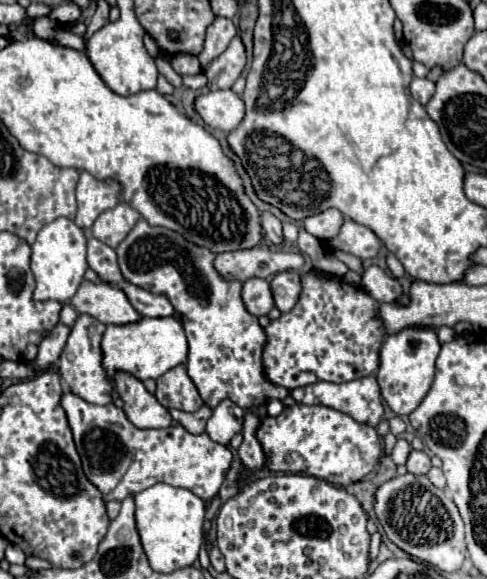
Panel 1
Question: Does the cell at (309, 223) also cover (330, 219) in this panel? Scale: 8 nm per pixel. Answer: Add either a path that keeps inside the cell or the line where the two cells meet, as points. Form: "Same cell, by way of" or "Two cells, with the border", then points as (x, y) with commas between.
Same cell, by way of (318, 228)

